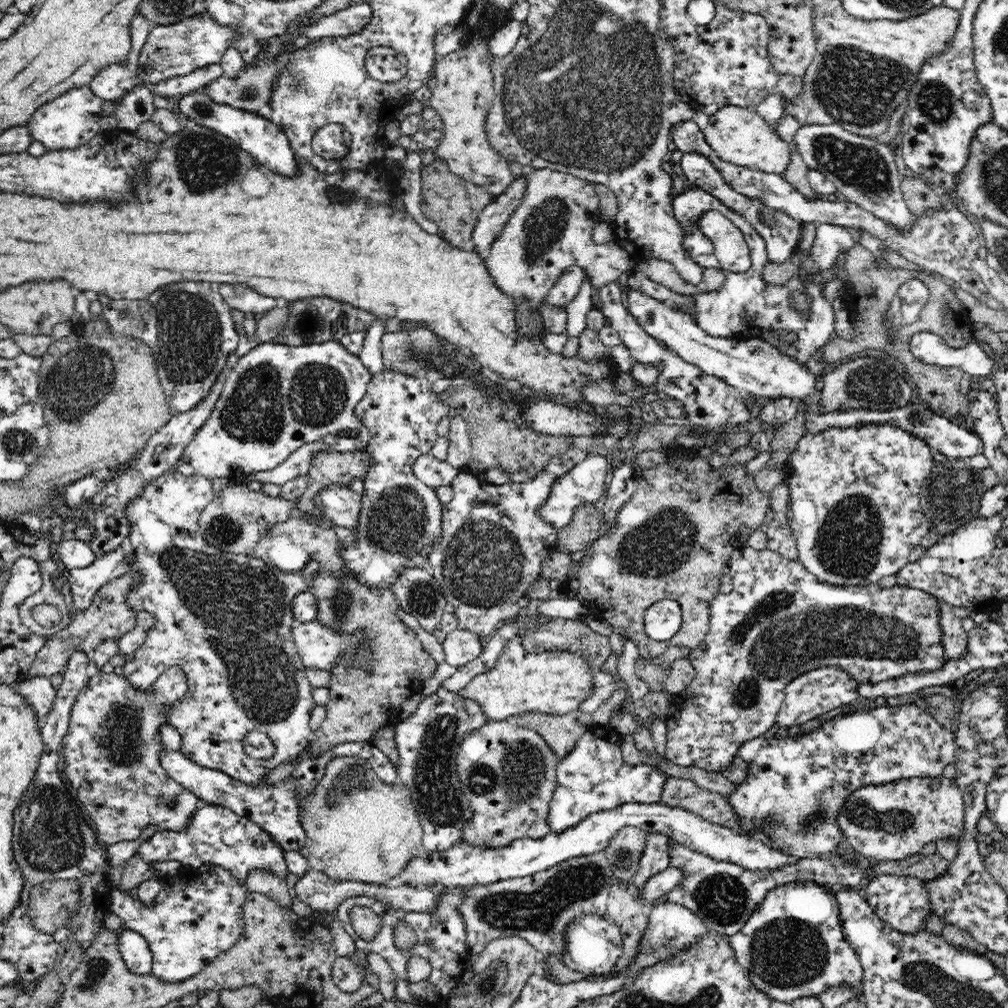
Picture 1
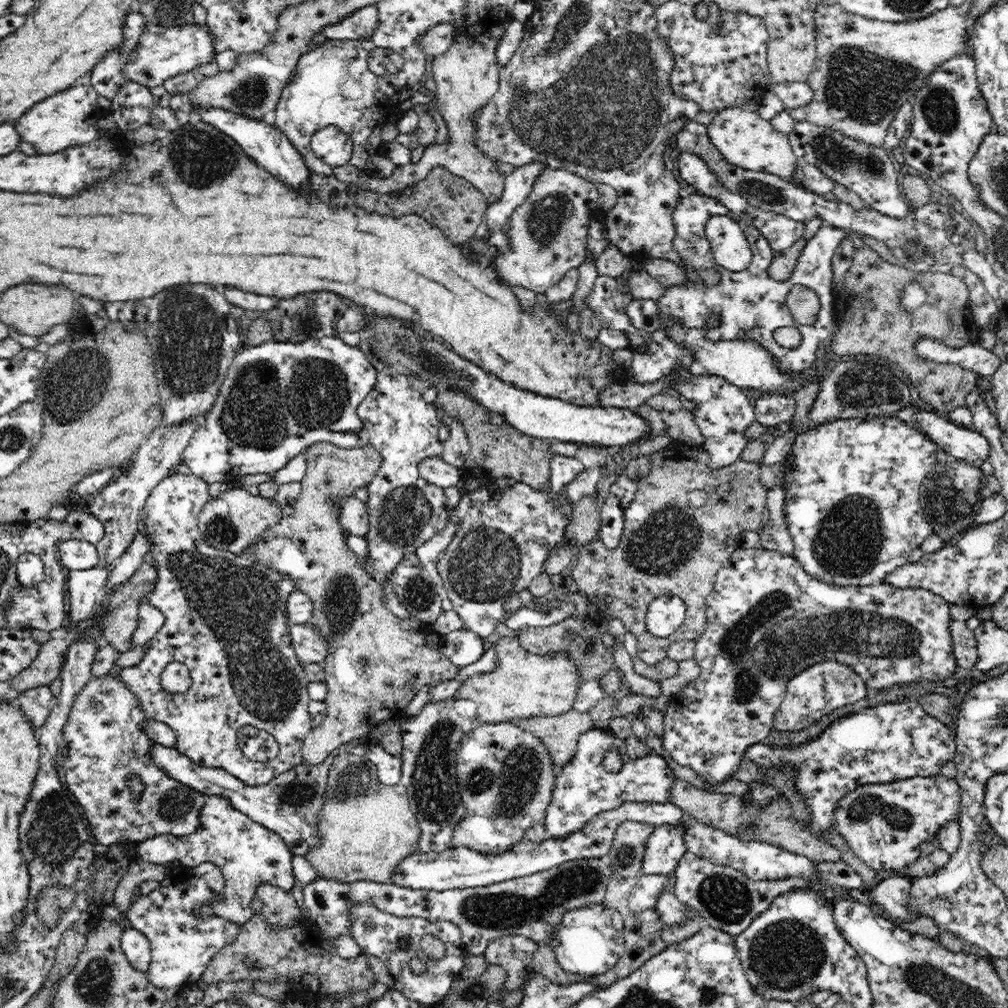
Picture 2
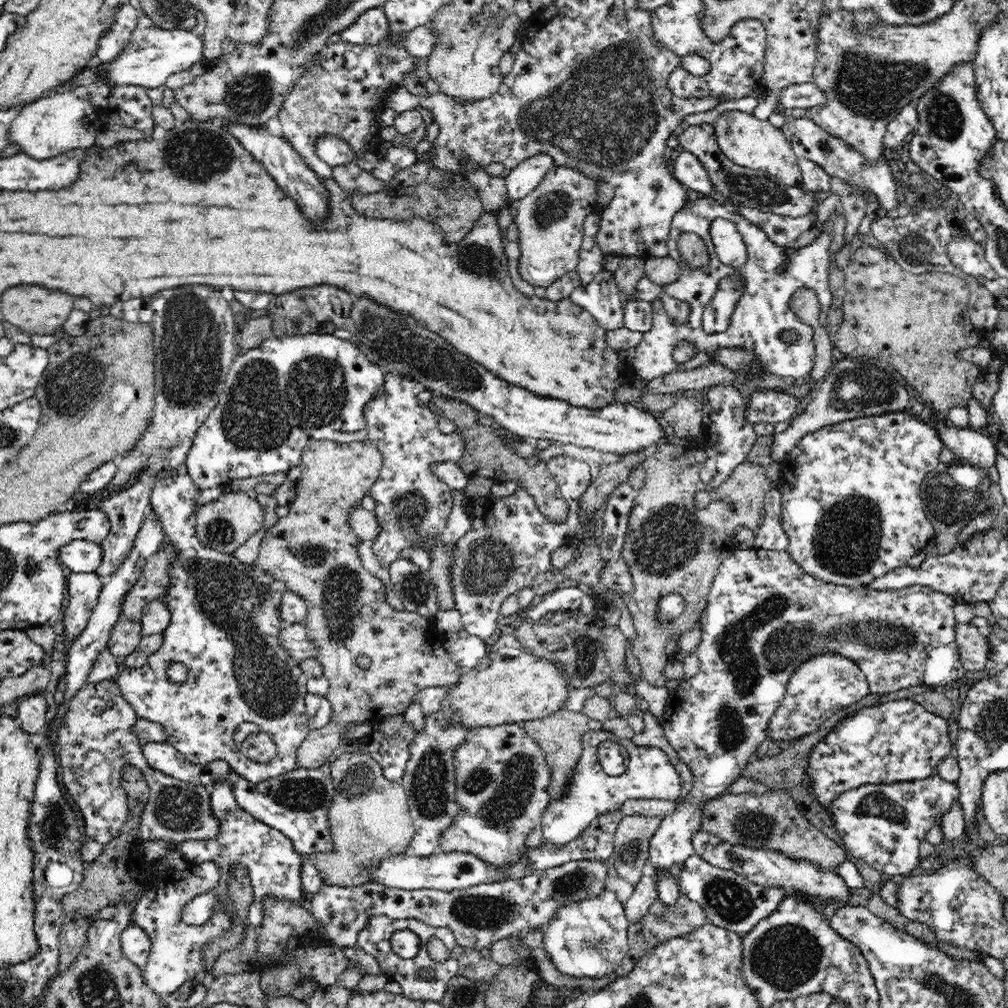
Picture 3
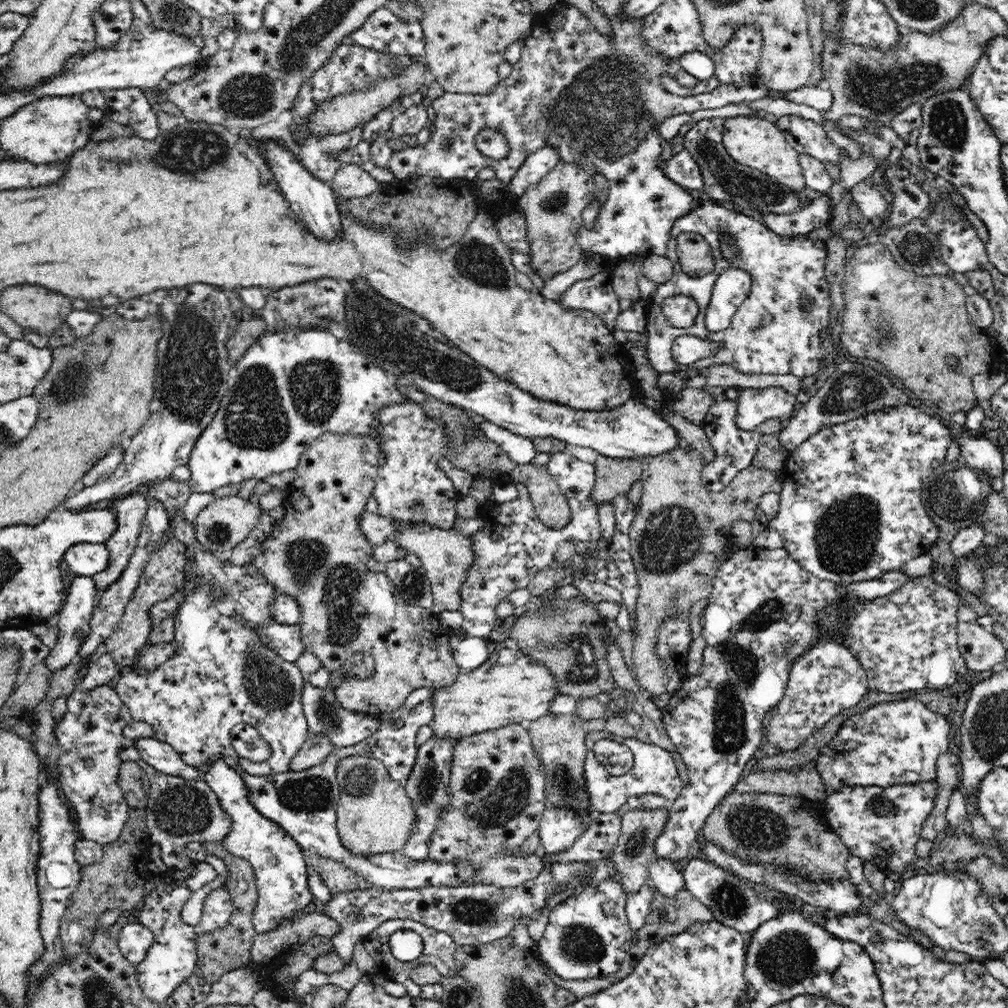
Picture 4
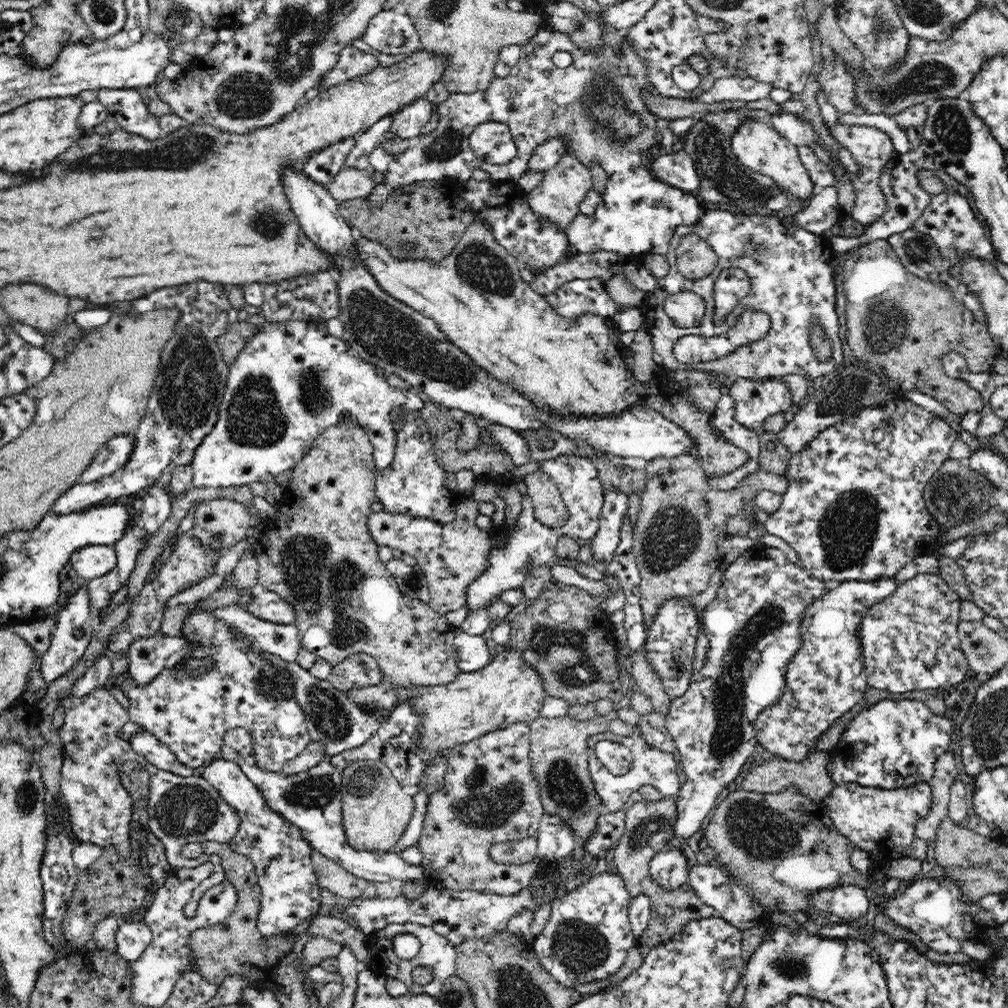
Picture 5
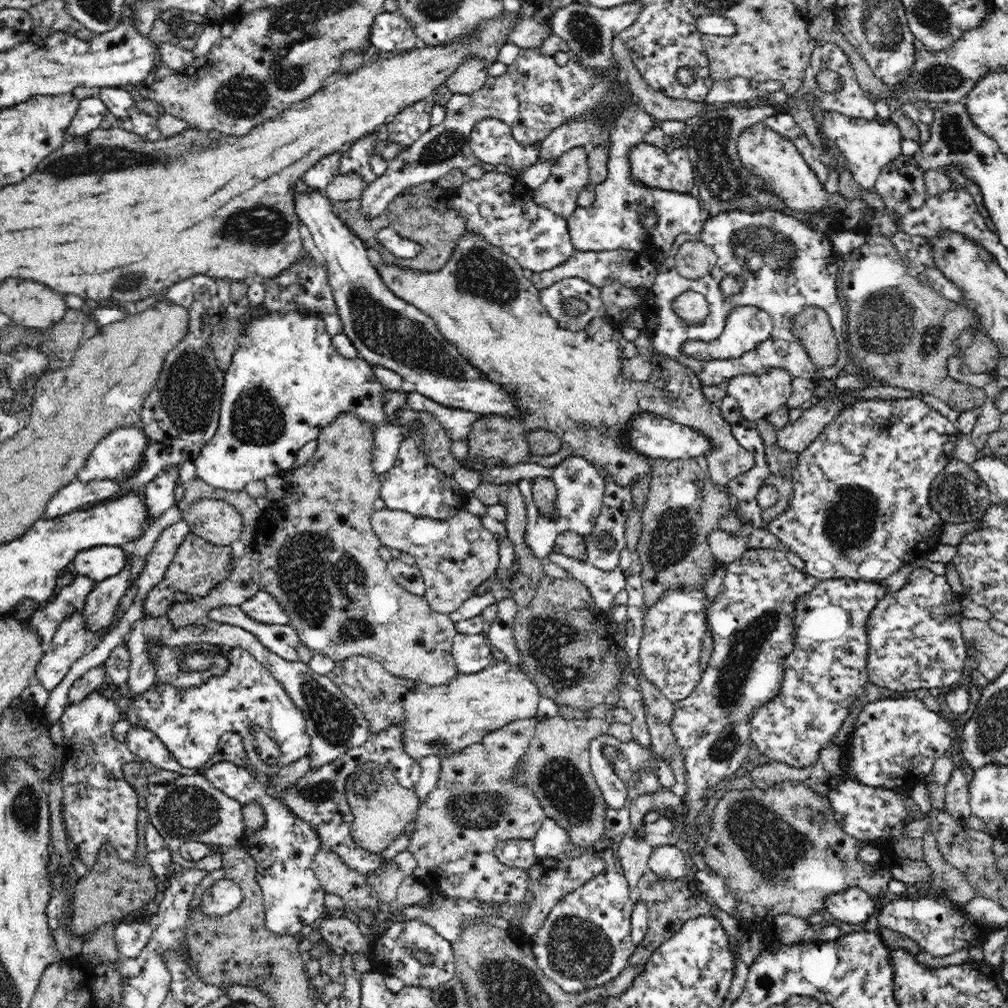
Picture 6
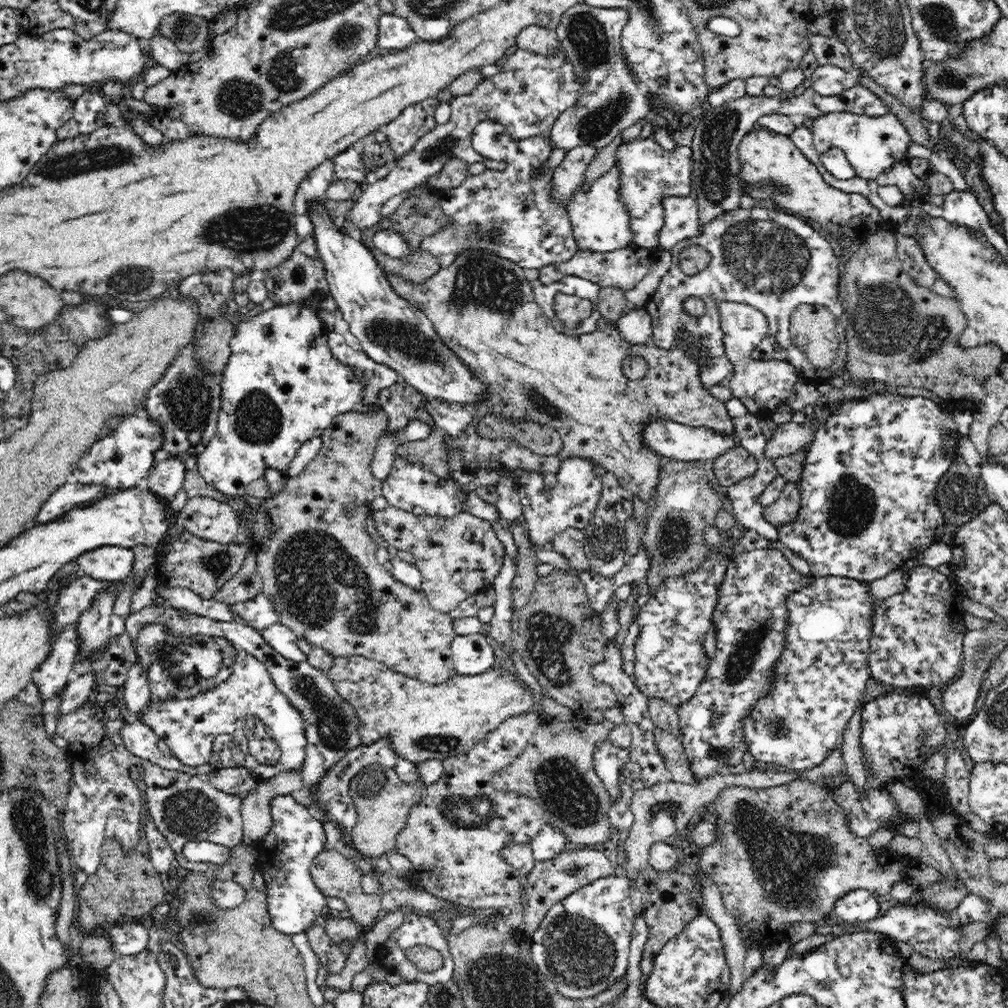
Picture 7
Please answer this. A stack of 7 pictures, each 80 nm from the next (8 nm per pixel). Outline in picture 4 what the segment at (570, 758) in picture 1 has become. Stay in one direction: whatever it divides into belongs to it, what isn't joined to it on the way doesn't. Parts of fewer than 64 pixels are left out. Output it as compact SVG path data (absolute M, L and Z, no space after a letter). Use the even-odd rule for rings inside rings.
M604 731L590 732L586 735L585 746L588 752L586 762L584 763L584 775L586 775L586 793L591 792L592 796L592 814L617 812L631 797L644 794L656 794L672 802L680 797L681 790L685 785L682 783L682 780L680 780L676 764L670 752L654 744L644 743L634 737L631 737L629 740L624 740L623 737L616 738L618 743L625 743L630 747L636 763L634 763L634 766L632 766L632 769L627 774L623 776L611 776L604 767L602 767L602 764L598 762L593 750L595 743L605 738L615 739L615 736L613 734L606 734ZM547 807L537 828L543 854L554 856L567 851L584 832L584 823L572 811Z

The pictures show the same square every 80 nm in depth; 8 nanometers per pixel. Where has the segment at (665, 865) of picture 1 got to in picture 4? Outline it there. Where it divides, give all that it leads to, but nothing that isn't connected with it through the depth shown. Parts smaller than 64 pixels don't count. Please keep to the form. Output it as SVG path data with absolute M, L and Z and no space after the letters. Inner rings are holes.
M752 544L745 549L739 549L733 552L730 558L719 566L713 582L712 592L708 597L708 604L701 613L701 625L703 626L702 637L703 640L705 640L702 668L700 672L697 672L695 675L687 675L687 678L683 680L682 687L679 688L676 694L672 694L668 704L661 710L664 729L666 733L668 733L668 737L672 740L676 751L678 751L678 755L682 757L682 761L684 761L688 769L690 782L682 788L680 797L671 804L670 820L668 820L664 832L662 832L658 840L656 840L655 853L658 858L679 861L690 854L690 846L692 846L692 842L694 842L694 839L698 836L698 830L706 827L706 823L710 816L712 816L714 810L720 802L730 794L732 786L739 782L747 762L751 760L760 744L762 744L761 721L764 720L765 713L767 713L769 709L776 708L776 705L784 698L790 674L789 669L790 666L792 666L792 662L796 660L798 656L801 656L806 648L809 648L815 637L815 617L817 612L822 607L830 603L835 603L838 599L841 601L844 593L845 585L841 586L830 581L820 580L817 576L806 572L802 566L788 554L785 548L768 550L767 548L756 547ZM927 575L912 577L891 595L871 601L846 604L852 607L852 610L848 612L850 618L846 622L842 635L844 635L844 643L858 657L867 674L868 692L896 694L911 690L923 692L930 689L934 691L961 680L969 669L958 648L956 610L961 603L957 592L946 585L939 584L931 575Z

